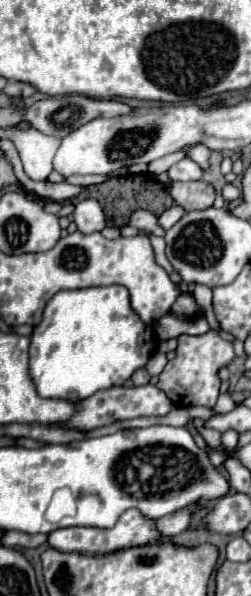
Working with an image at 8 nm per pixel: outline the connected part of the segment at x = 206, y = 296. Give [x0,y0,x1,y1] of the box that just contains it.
[193,284,221,332]

